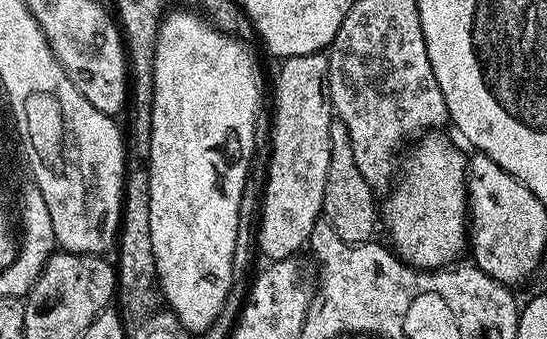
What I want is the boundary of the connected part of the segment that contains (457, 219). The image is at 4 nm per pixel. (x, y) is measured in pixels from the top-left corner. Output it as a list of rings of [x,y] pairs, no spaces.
[[[425,135],[416,142],[417,150],[410,155],[405,170],[403,165],[399,180],[388,190],[385,201],[388,244],[405,264],[422,271],[452,266],[467,249],[467,157],[447,138],[433,136],[437,135]]]

